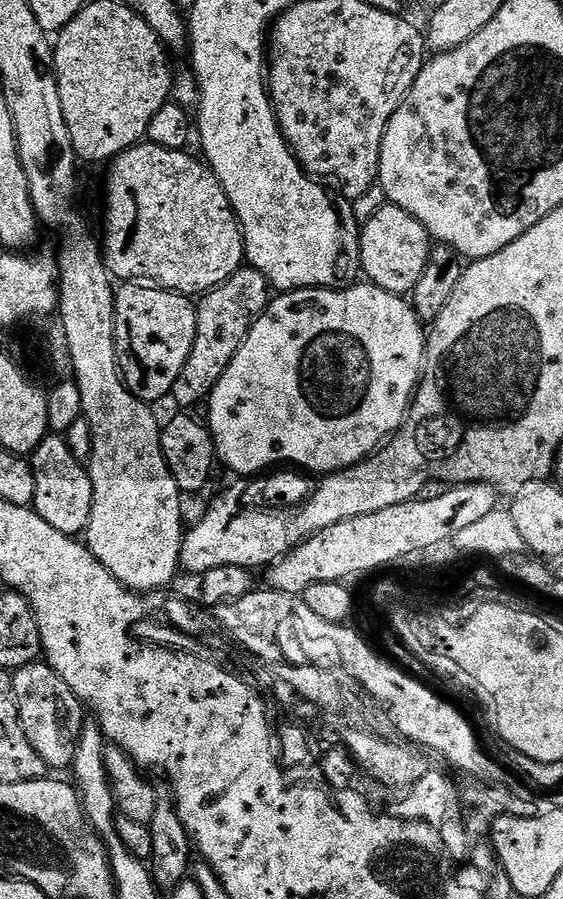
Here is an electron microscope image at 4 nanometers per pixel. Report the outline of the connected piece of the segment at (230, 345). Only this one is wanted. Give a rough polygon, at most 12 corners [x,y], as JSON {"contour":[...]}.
{"contour":[[243,265],[198,304],[194,350],[172,387],[188,410],[211,393],[270,282]]}

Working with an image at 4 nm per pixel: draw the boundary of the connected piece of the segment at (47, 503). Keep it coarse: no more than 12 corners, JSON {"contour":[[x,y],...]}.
{"contour":[[63,435],[31,453],[33,511],[60,533],[81,535],[92,480]]}

